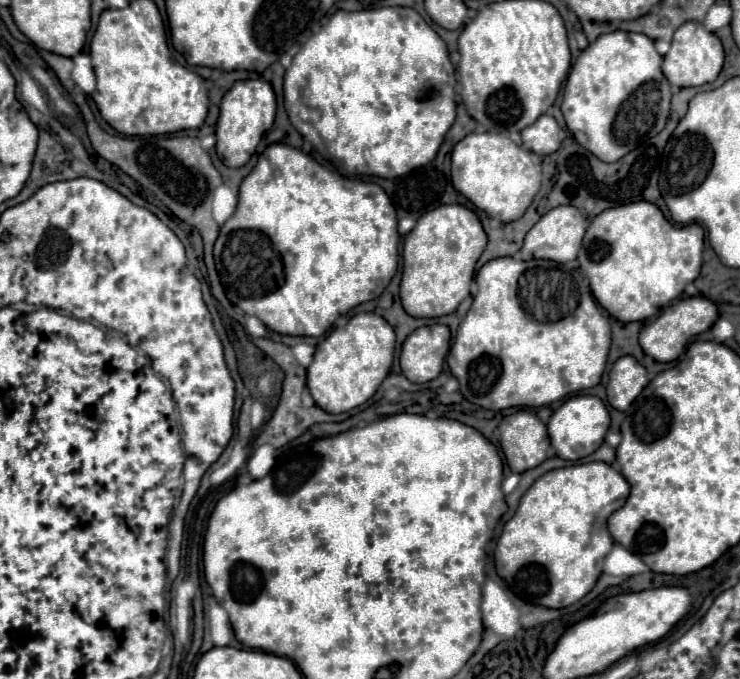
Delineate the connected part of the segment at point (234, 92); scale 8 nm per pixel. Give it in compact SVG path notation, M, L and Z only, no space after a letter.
M246 79L236 81L230 87L230 91L222 97L220 117L216 123L216 139L218 139L216 153L226 167L242 167L252 157L262 135L272 127L274 113L276 113L276 97L268 81Z

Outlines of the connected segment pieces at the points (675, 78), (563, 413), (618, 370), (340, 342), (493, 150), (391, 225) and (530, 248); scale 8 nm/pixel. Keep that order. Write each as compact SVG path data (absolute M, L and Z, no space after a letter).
M690 21L690 23L684 23L676 29L674 39L672 39L672 47L664 55L662 71L664 71L670 85L696 87L696 85L712 83L718 77L722 63L724 63L724 49L722 49L720 39L714 33L706 31L700 23Z
M576 395L564 401L554 411L554 415L548 421L548 435L558 457L568 459L568 461L578 461L594 453L602 445L608 427L610 427L610 415L606 411L606 405L598 397Z
M630 355L620 357L614 363L610 371L610 381L606 385L608 403L618 411L626 411L632 405L632 401L640 395L640 391L646 387L646 383L646 369Z
M358 313L342 329L332 329L326 335L326 339L316 345L314 361L308 367L306 385L310 389L314 403L320 409L324 409L326 413L344 413L344 411L350 411L350 409L366 403L376 393L376 389L380 387L380 383L384 381L384 377L390 371L390 365L394 359L394 343L396 343L394 329L388 325L388 321L384 317L380 317L376 313Z
M470 133L452 151L452 185L476 209L510 223L524 215L540 189L542 169L530 151L496 133Z
M274 143L264 149L260 155L256 167L252 173L240 183L240 197L238 197L238 209L236 213L222 225L218 241L214 245L214 259L216 259L216 269L220 275L220 281L224 285L226 297L238 305L244 313L258 317L268 329L282 333L282 335L310 335L310 337L320 337L324 335L332 323L336 321L338 315L346 315L350 309L354 309L360 303L376 299L386 285L390 283L392 275L396 273L398 267L398 231L396 231L396 211L384 193L380 185L374 183L364 183L356 179L346 179L336 171L330 171L328 167L320 165L314 157L302 153L300 149L294 149L284 143Z
M572 205L556 207L546 215L542 215L540 221L528 231L524 239L524 247L520 249L520 255L524 261L530 261L530 259L552 259L556 263L574 261L578 257L586 227L588 227L588 219L582 217L582 213L576 207Z

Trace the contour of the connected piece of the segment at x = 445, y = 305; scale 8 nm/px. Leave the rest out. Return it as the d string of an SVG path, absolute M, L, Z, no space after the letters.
M440 205L424 213L406 235L402 247L402 307L412 317L442 317L454 313L470 295L476 261L486 247L486 233L478 217L464 205Z

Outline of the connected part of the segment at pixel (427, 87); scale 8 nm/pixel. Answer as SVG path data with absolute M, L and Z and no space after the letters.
M380 7L380 9L366 9L366 11L336 11L330 21L308 41L302 45L294 45L290 51L282 53L279 59L292 59L291 65L285 69L284 74L284 107L290 119L290 123L296 127L296 131L308 139L314 149L330 163L342 163L344 171L340 173L356 173L356 175L374 175L384 179L394 179L400 175L410 173L412 169L424 167L436 157L436 151L440 143L444 141L444 135L448 133L450 125L456 117L456 103L454 103L454 87L456 87L456 73L448 59L448 47L440 39L440 35L422 19L422 15L410 7Z

